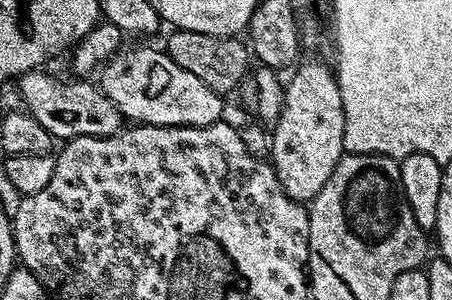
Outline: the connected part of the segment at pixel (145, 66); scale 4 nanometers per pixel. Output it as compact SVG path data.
M136 47L126 51L113 55L104 64L98 86L114 105L118 105L127 120L150 127L205 127L221 122L225 96L210 89L210 85L194 77L194 73L182 69L182 65L174 65L167 50Z

